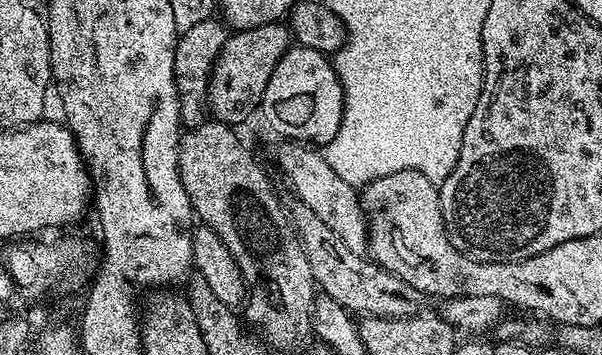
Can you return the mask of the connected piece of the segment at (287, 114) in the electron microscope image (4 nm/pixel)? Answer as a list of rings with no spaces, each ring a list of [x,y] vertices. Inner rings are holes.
[[[291,45],[288,51],[278,60],[270,84],[260,101],[259,113],[264,114],[268,126],[277,130],[284,140],[301,144],[326,144],[334,140],[342,124],[344,111],[344,93],[338,80],[335,68],[332,67],[329,55],[314,48]]]

